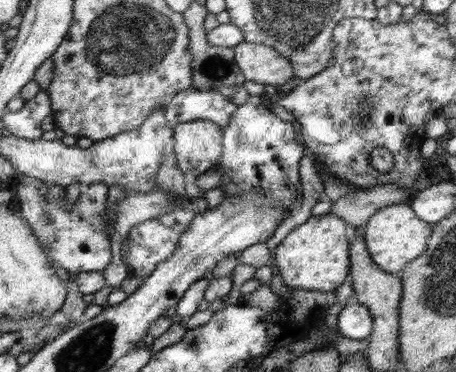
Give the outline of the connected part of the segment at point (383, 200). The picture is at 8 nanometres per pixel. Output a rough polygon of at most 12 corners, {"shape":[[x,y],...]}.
{"shape":[[379,185],[333,202],[329,215],[362,229],[383,207],[408,204],[410,189]]}

